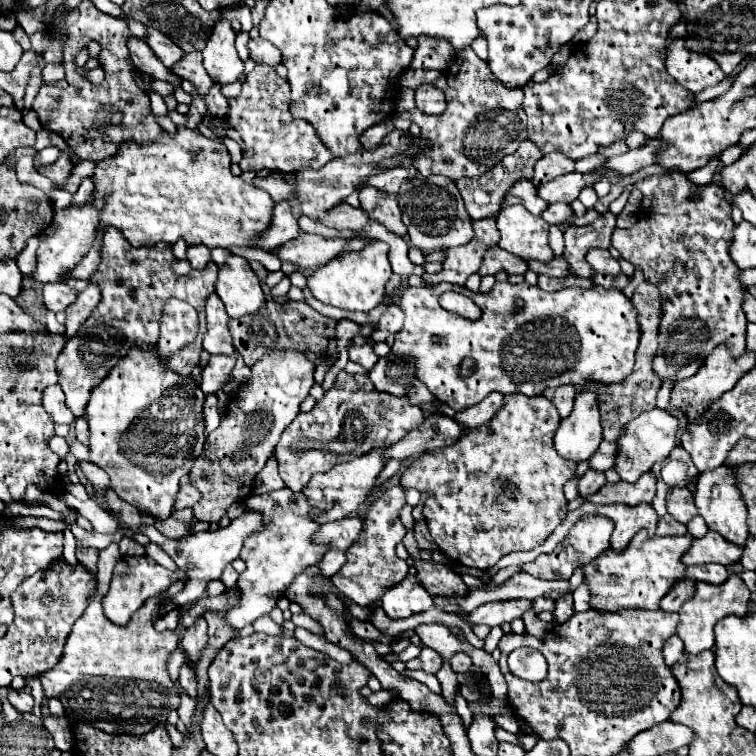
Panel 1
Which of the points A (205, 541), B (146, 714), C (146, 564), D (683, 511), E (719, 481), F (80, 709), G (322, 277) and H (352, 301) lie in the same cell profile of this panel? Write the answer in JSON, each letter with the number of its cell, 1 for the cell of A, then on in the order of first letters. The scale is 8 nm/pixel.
{"A":1,"B":2,"C":3,"D":4,"E":5,"F":2,"G":6,"H":6}

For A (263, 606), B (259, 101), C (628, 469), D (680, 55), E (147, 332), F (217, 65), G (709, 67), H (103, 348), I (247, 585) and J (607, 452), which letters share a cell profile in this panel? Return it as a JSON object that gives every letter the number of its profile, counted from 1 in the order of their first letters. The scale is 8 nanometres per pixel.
{"A":1,"B":2,"C":3,"D":4,"E":5,"F":6,"G":4,"H":5,"I":1,"J":7}

